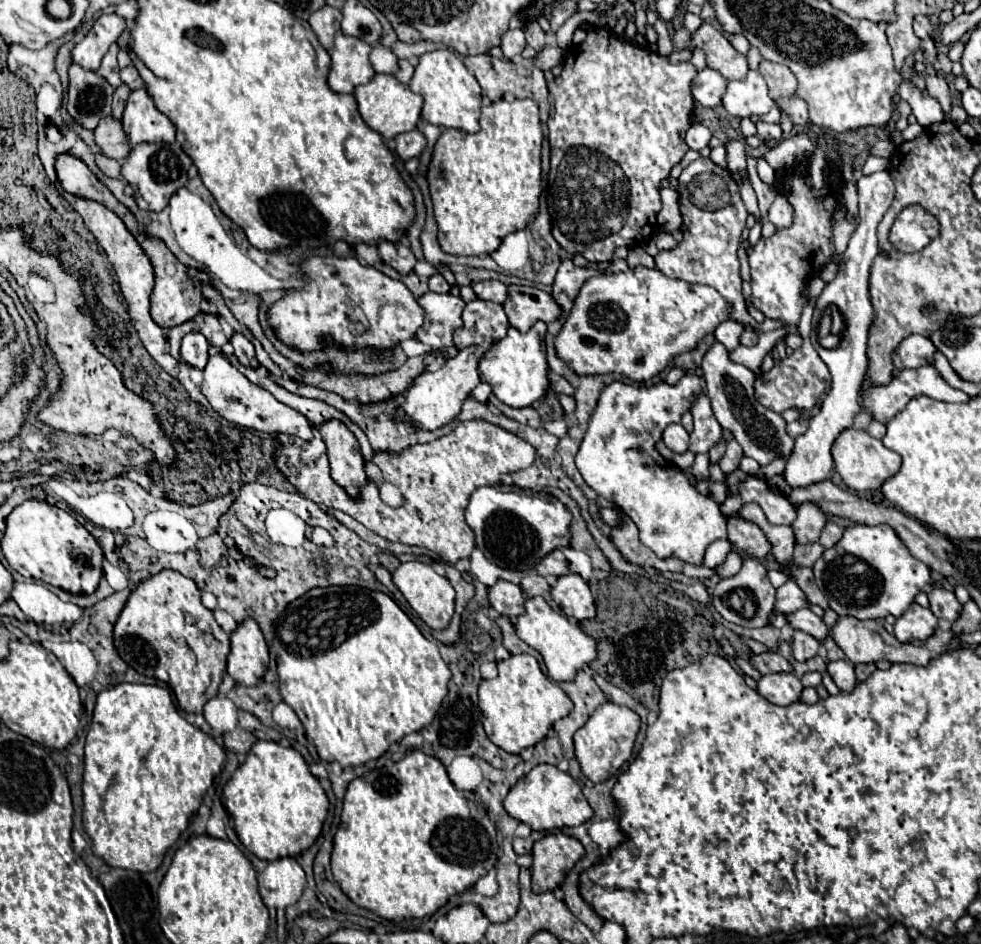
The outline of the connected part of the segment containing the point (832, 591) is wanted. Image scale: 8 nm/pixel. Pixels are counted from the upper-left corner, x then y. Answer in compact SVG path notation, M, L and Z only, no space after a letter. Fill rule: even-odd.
M853 524L843 530L843 538L823 552L813 566L815 580L829 606L839 616L877 620L889 614L901 616L911 606L917 592L929 584L929 568L911 556L901 538L887 524Z

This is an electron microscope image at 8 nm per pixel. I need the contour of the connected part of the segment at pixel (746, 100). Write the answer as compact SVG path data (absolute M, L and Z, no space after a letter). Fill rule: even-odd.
M749 70L745 80L729 82L727 94L723 96L723 108L731 116L737 116L737 118L745 118L745 116L753 116L753 114L761 116L761 114L767 114L773 106L777 106L777 102L769 96L769 86L767 86L767 82L759 70Z

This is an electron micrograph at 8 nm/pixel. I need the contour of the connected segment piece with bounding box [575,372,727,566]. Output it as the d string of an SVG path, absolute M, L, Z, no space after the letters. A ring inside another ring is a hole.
M685 372L685 376L673 386L667 382L659 382L655 386L637 386L633 382L615 380L601 392L597 408L589 420L589 430L575 456L575 464L583 480L599 496L613 500L623 510L623 514L627 514L635 522L635 526L639 528L639 538L645 546L649 546L659 558L675 556L693 566L703 566L703 556L709 544L719 538L727 538L725 516L711 498L699 494L699 490L689 482L683 470L673 468L659 454L655 444L661 440L661 434L669 424L681 422L681 416L691 410L693 402L701 394L705 394L705 388L701 386L701 378L695 372Z

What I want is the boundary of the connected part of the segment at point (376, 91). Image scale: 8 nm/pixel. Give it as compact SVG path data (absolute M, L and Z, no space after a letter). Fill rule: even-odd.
M375 74L371 82L355 88L355 98L365 124L379 132L383 138L395 138L397 134L413 130L421 118L423 98L411 92L411 88L399 82L393 74Z

